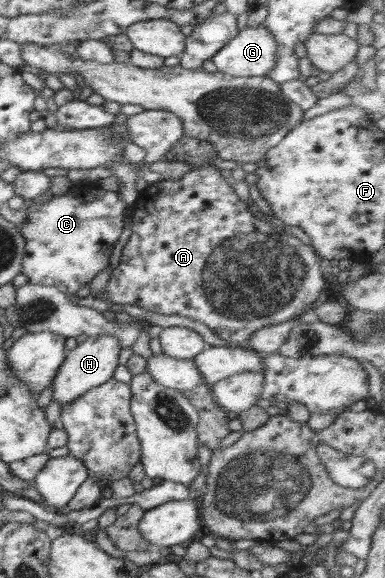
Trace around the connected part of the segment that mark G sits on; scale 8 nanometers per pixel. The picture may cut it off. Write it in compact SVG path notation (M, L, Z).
M264 24L247 25L211 60L222 73L234 77L260 77L275 67L276 50L276 38Z

